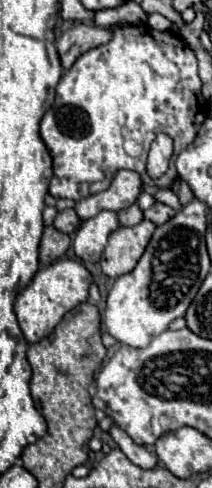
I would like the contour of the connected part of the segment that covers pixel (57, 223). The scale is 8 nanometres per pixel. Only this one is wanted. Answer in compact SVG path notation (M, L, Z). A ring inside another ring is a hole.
M62 210L58 212L56 220L54 220L54 228L58 228L60 232L66 232L66 234L74 234L80 226L80 218L76 216L74 210Z

